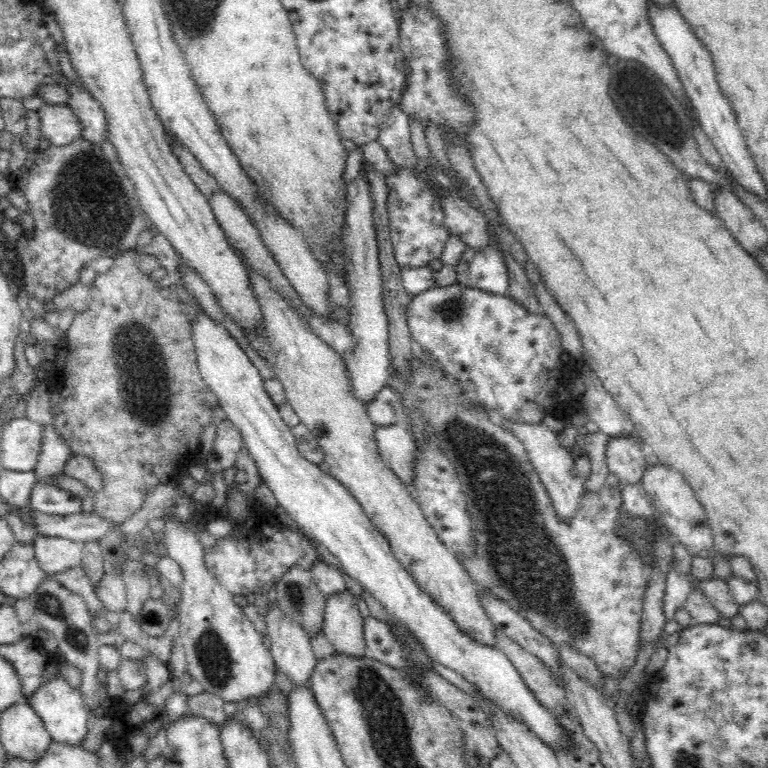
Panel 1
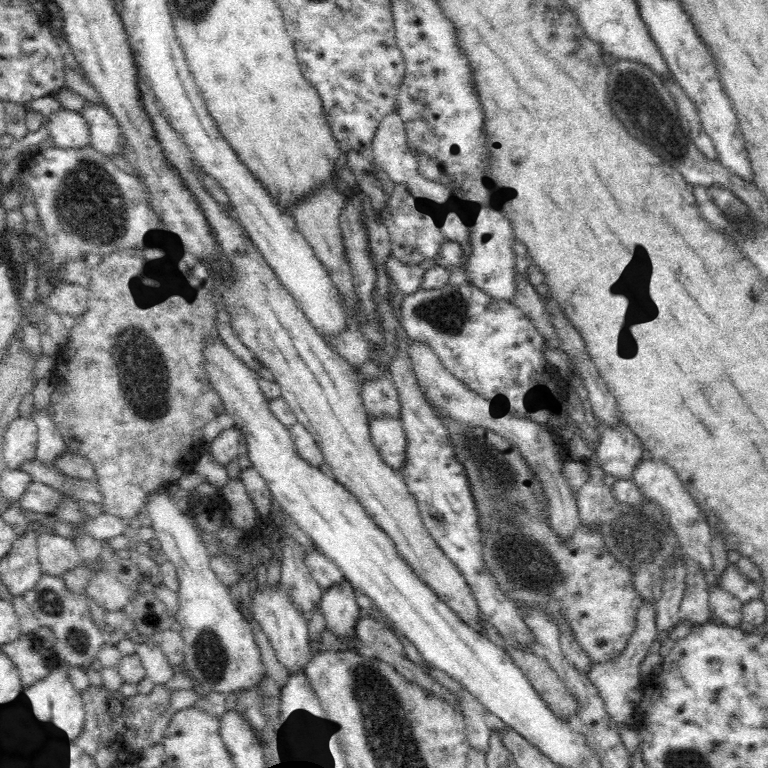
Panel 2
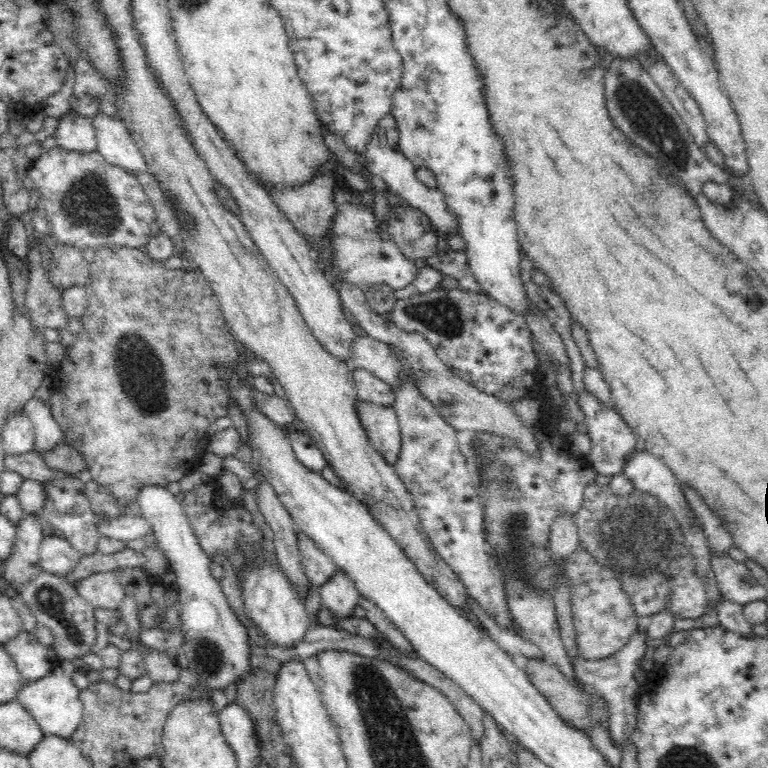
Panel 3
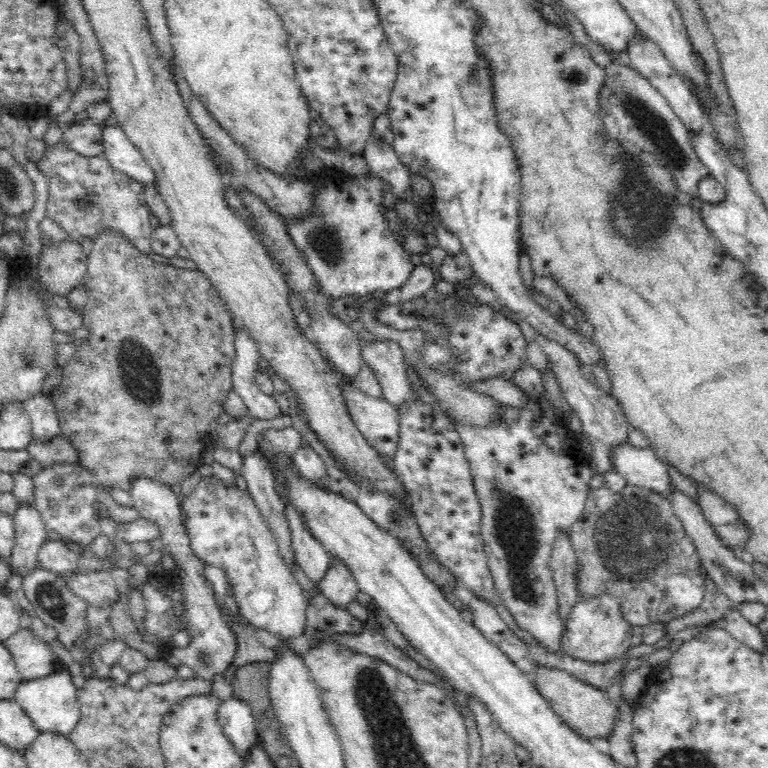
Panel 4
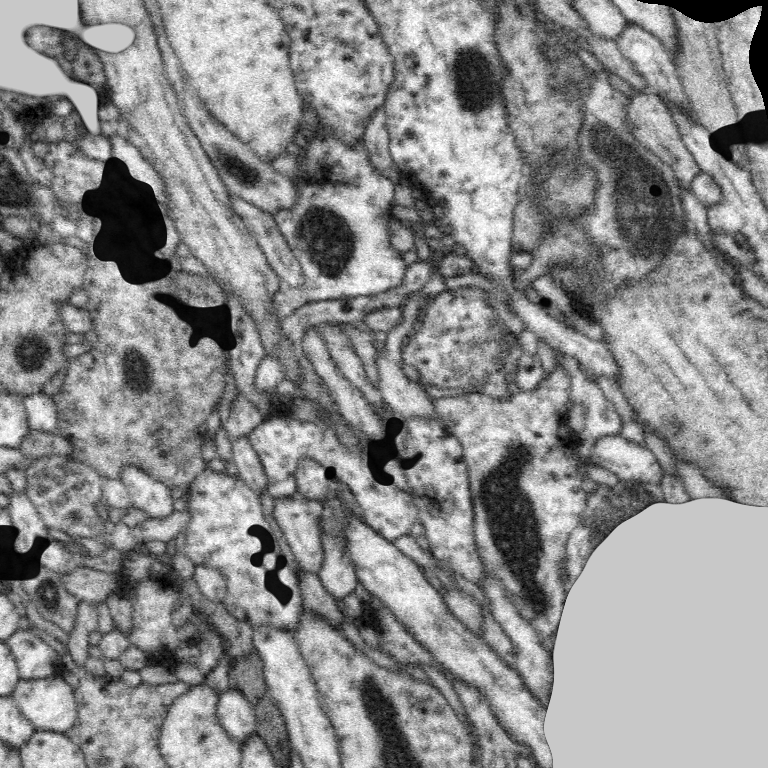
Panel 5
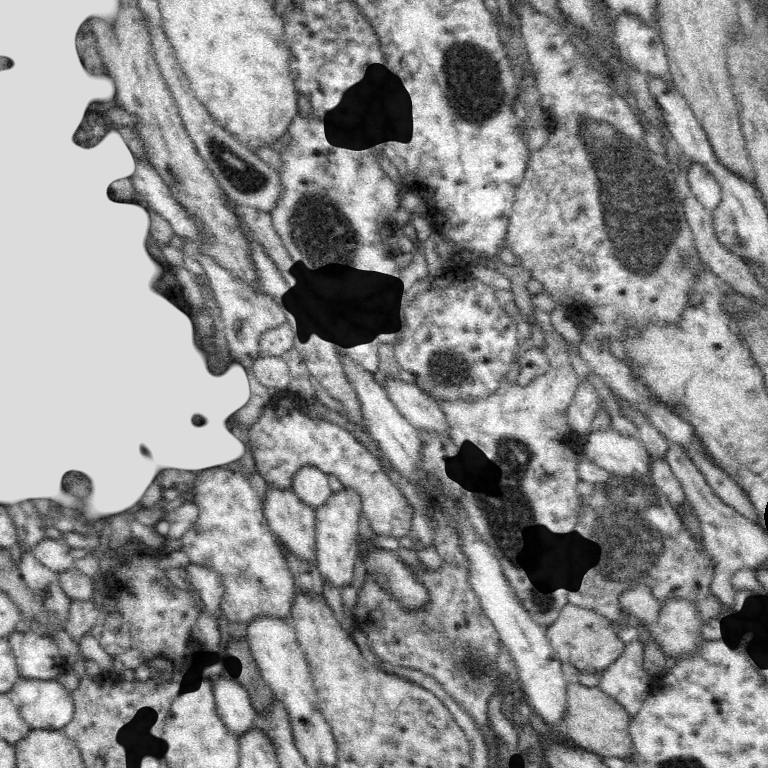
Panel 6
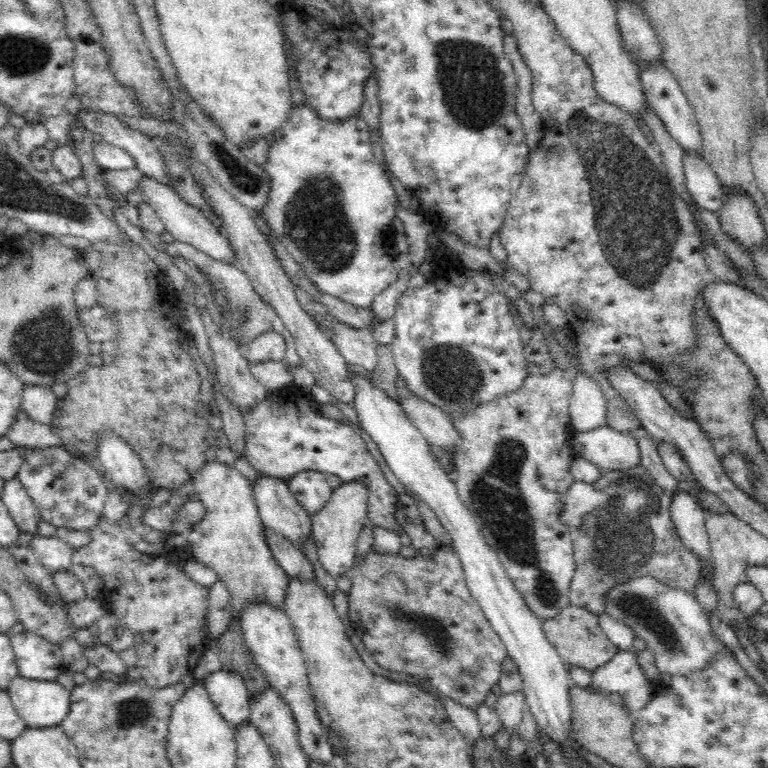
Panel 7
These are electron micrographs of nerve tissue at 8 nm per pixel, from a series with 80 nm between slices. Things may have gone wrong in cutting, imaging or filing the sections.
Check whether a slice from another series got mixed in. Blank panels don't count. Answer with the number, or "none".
none

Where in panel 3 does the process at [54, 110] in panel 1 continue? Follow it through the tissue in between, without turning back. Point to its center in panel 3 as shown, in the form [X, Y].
[75, 133]

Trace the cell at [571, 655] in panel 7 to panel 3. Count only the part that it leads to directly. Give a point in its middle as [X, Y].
[603, 618]

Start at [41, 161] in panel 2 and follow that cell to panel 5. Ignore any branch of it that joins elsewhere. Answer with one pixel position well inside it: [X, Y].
[77, 178]

